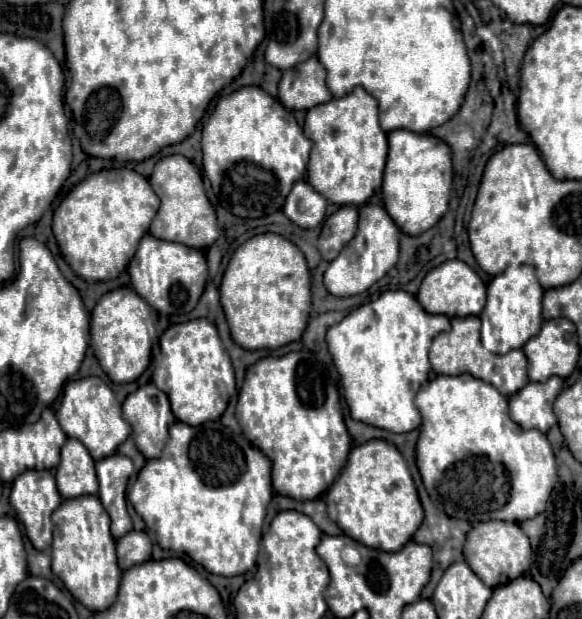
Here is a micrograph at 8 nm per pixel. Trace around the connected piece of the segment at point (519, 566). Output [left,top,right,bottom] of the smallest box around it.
[464,521,532,587]

